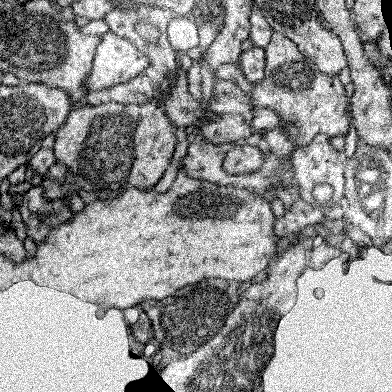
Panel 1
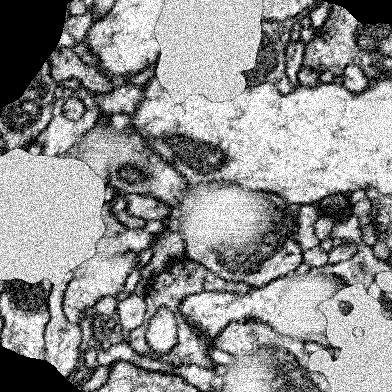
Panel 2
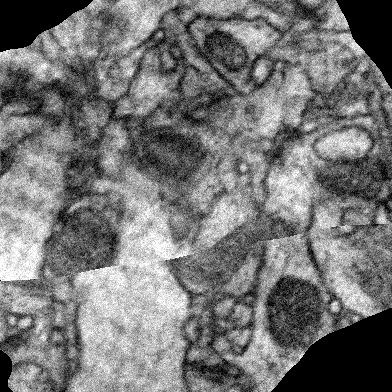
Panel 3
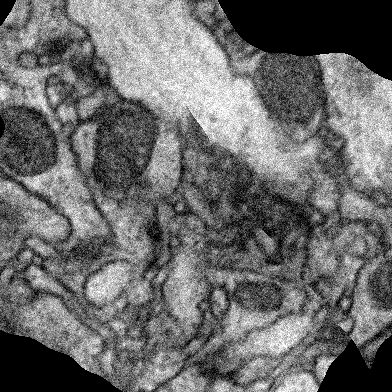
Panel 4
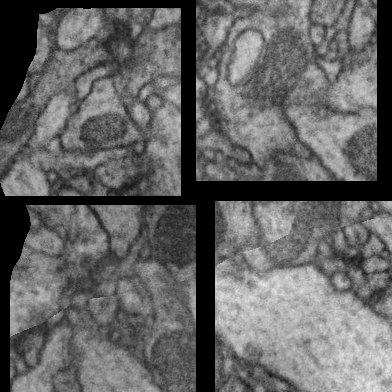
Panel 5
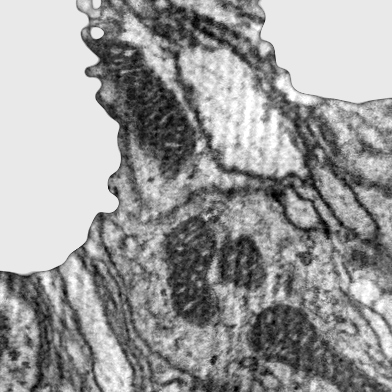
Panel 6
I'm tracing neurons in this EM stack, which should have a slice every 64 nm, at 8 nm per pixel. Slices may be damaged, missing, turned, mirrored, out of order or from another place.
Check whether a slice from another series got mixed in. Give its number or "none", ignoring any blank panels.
6

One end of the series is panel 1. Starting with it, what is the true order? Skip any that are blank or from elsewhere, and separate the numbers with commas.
1, 2, 4, 3, 5

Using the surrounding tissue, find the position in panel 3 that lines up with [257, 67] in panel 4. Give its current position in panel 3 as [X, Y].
[58, 285]

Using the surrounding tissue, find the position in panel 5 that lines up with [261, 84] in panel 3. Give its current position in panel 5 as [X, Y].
[150, 117]

